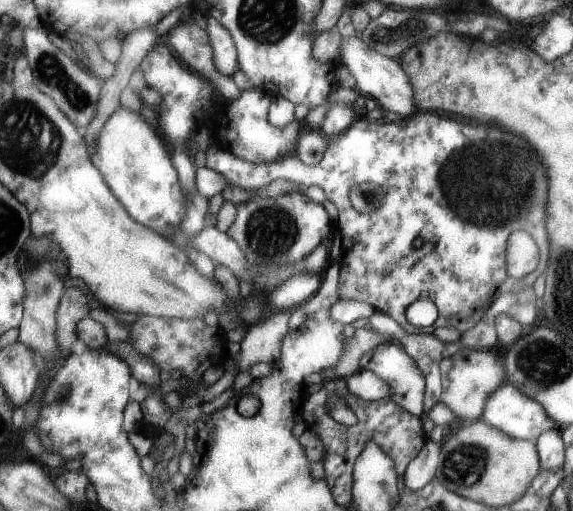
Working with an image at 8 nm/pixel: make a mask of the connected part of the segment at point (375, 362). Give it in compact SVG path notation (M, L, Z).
M384 342L361 359L359 361L359 367L363 371L372 370L376 375L379 375L382 381L389 385L391 391L390 397L395 403L398 403L398 405L405 408L412 415L422 415L426 384L424 374L416 361L408 355L402 346L392 342Z

